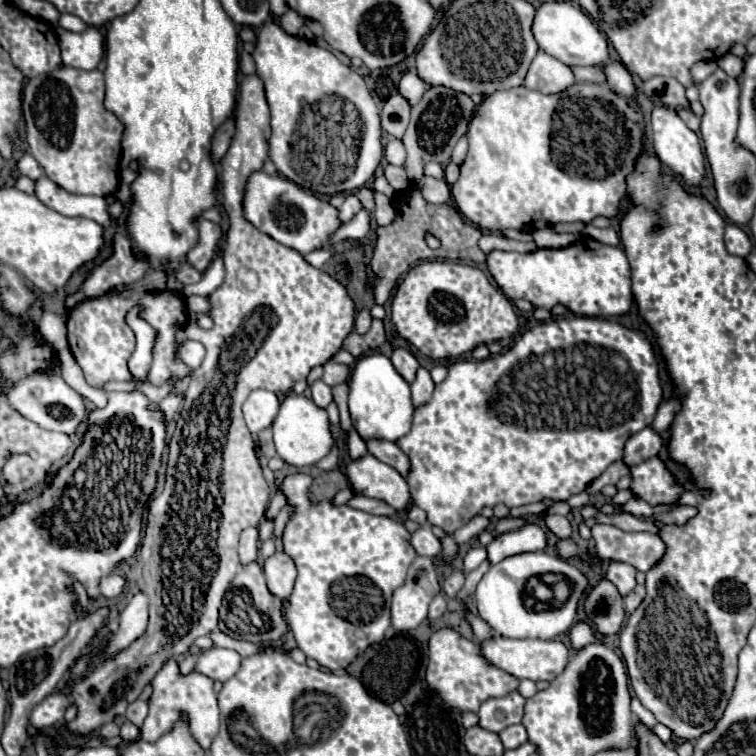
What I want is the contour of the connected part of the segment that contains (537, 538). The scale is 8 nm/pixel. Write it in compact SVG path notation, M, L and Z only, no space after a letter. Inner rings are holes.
M527 525L519 531L497 535L485 549L487 549L487 561L491 565L499 563L505 557L527 553L527 551L543 551L547 545L547 535L537 525Z

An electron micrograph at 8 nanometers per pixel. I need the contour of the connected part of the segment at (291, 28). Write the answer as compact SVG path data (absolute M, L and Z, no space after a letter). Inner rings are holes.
M287 9L285 11L285 15L281 17L281 27L287 31L287 33L291 33L291 35L297 35L297 31L299 31L299 27L305 23L305 19L301 17L301 15L297 15L293 9Z

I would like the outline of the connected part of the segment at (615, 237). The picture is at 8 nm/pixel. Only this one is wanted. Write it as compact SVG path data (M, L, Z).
M587 224L583 230L583 234L593 237L595 240L605 243L606 245L621 245L619 234L611 227L601 229Z

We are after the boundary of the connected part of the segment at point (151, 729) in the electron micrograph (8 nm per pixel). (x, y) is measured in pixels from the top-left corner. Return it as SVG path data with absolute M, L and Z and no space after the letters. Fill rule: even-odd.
M169 659L165 667L153 677L151 687L153 687L153 693L149 697L149 715L145 717L139 737L147 743L155 743L159 737L169 733L173 725L185 715L193 739L207 751L211 747L213 737L219 731L219 707L217 707L217 695L213 691L213 679L197 671L181 675L177 661Z

